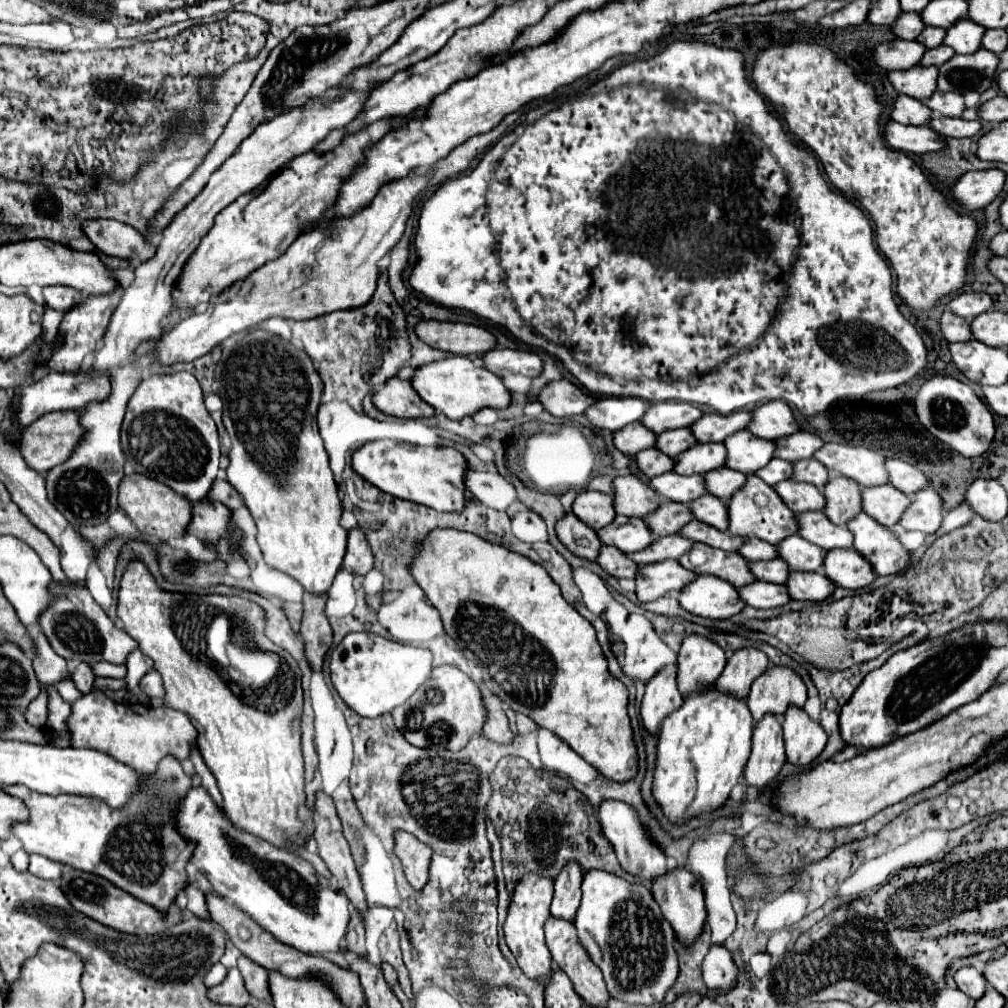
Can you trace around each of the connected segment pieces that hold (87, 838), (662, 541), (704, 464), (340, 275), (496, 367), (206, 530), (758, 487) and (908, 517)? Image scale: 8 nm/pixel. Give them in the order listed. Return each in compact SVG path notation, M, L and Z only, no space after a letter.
M172 755L160 759L156 771L158 771L156 775L152 773L144 777L142 793L136 793L134 799L130 799L124 809L108 809L102 799L94 799L86 795L42 795L26 787L6 787L10 795L20 797L30 809L30 823L14 827L14 835L22 841L26 853L38 853L72 869L100 875L106 881L110 881L114 887L130 893L132 897L154 907L156 911L166 913L170 905L176 901L178 893L190 885L186 865L190 863L196 843L190 839L186 843L186 839L178 833L172 811L176 811L176 805L182 801L182 797L196 785L196 779L186 775L182 763Z
M666 535L666 537L658 537L654 539L654 543L650 547L646 547L640 553L634 555L626 555L628 559L632 559L638 565L646 565L646 563L654 563L654 561L666 561L666 559L678 559L680 555L684 555L694 543L690 543L688 539L682 539L676 535Z
M704 443L690 447L674 457L674 473L678 475L692 475L692 473L706 473L714 467L722 467L726 459L726 449L722 443Z
M428 171L412 173L406 179L382 187L382 191L378 191L376 199L366 209L362 209L352 219L344 219L342 225L330 227L326 233L322 229L312 229L310 233L300 235L284 255L264 263L246 279L234 283L222 293L222 297L212 301L206 311L202 309L176 323L158 339L142 341L136 349L136 359L154 351L154 361L164 367L190 363L210 353L230 335L246 331L270 317L304 321L332 311L366 305L376 291L376 263L400 241L406 219L412 213L412 201L426 187L428 179Z
M492 349L484 355L484 369L492 371L498 377L508 373L520 373L526 377L536 377L542 373L542 361L532 351L516 349Z
M198 501L192 505L192 521L186 527L186 535L196 535L204 545L216 545L220 539L228 539L232 549L240 549L242 531L230 525L232 511L222 503Z
M748 475L746 483L728 501L728 531L732 535L758 537L770 545L778 545L786 539L786 535L794 533L794 513L788 511L770 485L762 483L762 479L754 479L754 475Z
M928 485L928 487L914 493L912 503L908 505L908 509L904 511L904 515L900 517L898 523L906 531L922 531L926 535L932 535L932 533L938 531L938 527L942 523L942 517L944 517L942 499Z

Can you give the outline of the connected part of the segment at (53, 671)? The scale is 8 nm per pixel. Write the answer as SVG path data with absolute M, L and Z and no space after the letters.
M42 633L34 643L36 643L36 653L32 655L32 661L34 661L34 671L38 675L38 681L50 685L64 681L68 677L66 661L54 653L54 649L50 647L48 639Z

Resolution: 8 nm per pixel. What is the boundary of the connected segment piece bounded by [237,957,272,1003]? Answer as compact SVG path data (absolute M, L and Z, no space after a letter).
M238 959L238 969L242 977L244 977L244 983L246 983L246 989L252 997L260 999L260 1001L272 1001L272 995L270 995L270 989L268 989L268 971L264 967L254 967L254 963L250 963L250 959Z

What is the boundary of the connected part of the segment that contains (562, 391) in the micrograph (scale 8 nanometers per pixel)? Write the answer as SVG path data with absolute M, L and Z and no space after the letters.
M566 379L548 383L536 399L538 403L542 403L544 411L548 411L554 417L580 415L590 403L594 403L592 395L584 393L580 387L572 385Z

